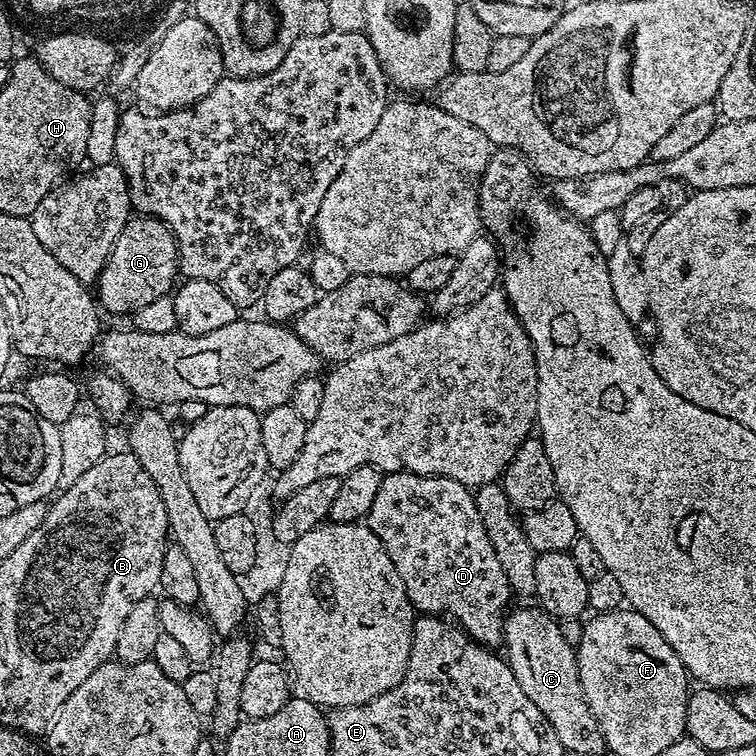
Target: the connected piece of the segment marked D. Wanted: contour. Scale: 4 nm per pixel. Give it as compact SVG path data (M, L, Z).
M390 472L381 479L366 523L382 542L386 554L390 554L390 562L394 562L394 570L398 570L398 578L402 578L402 586L406 586L406 594L417 613L447 618L488 649L496 650L503 645L504 617L508 615L514 597L498 562L498 554L494 554L490 534L486 534L482 514L478 514L473 489L462 482L454 482L454 478Z

